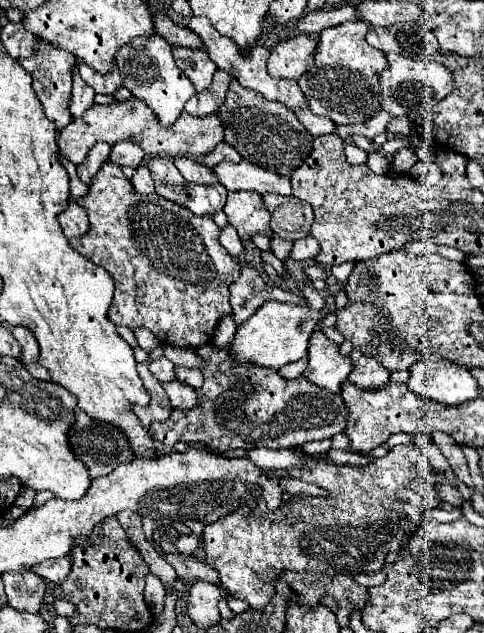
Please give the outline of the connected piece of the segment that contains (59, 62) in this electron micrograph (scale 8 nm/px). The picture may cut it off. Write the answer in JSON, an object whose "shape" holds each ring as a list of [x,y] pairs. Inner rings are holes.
{"shape":[[[38,37],[38,45],[34,47],[34,51],[36,53],[30,59],[22,59],[18,63],[32,75],[36,97],[42,103],[42,107],[46,109],[46,119],[50,119],[56,125],[56,129],[64,129],[72,121],[72,115],[68,111],[70,87],[72,87],[72,71],[70,71],[70,67],[74,67],[76,57],[70,51],[64,51],[64,49],[52,45],[52,43],[46,43],[40,37]]]}

